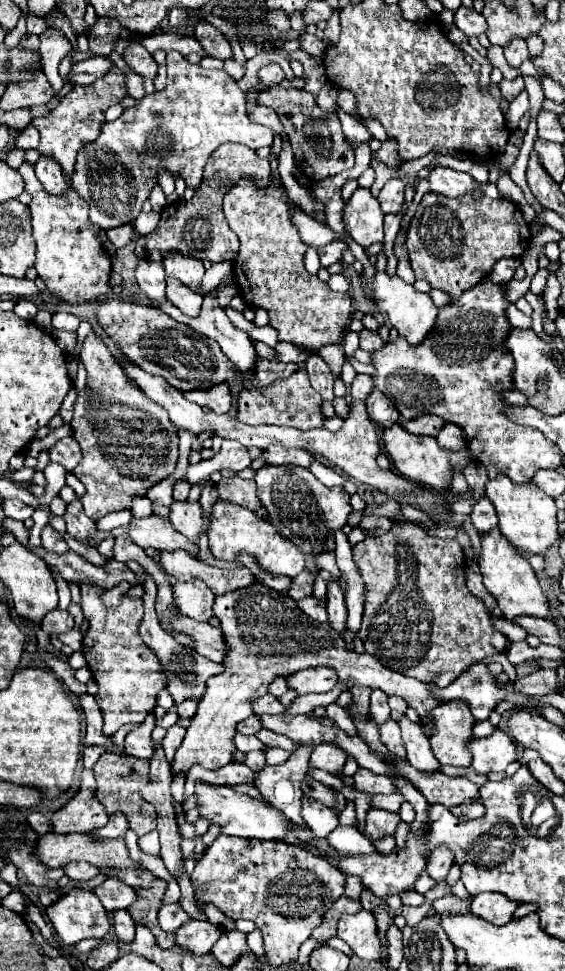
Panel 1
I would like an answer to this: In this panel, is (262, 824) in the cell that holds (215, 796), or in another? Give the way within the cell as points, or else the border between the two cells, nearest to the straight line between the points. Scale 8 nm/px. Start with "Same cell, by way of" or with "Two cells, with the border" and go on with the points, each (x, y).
Same cell, by way of (239, 814)

